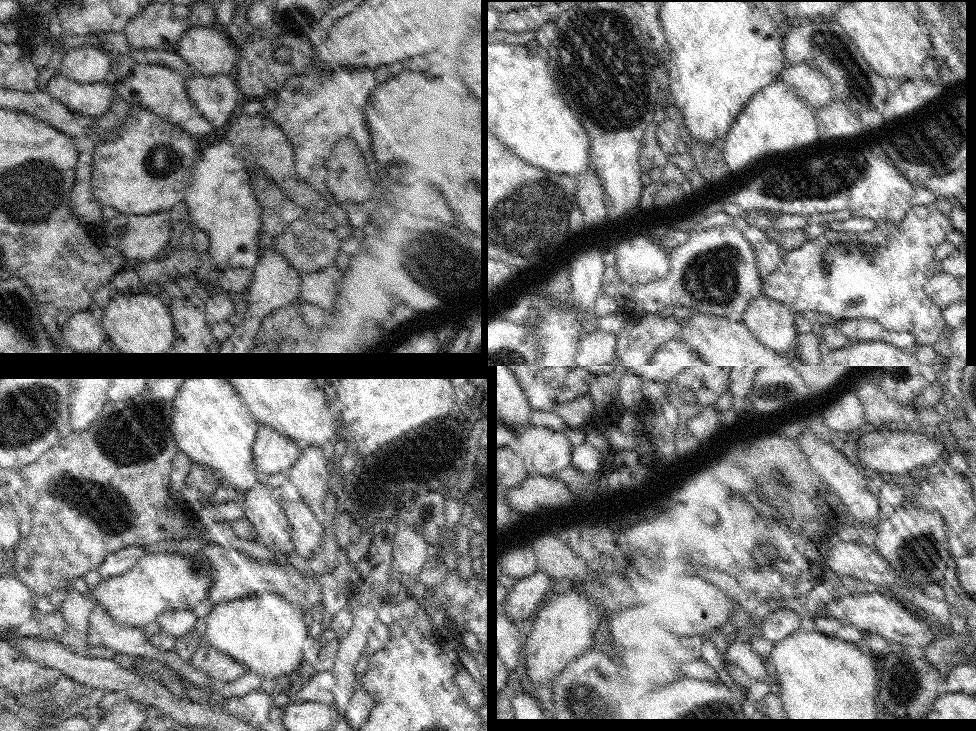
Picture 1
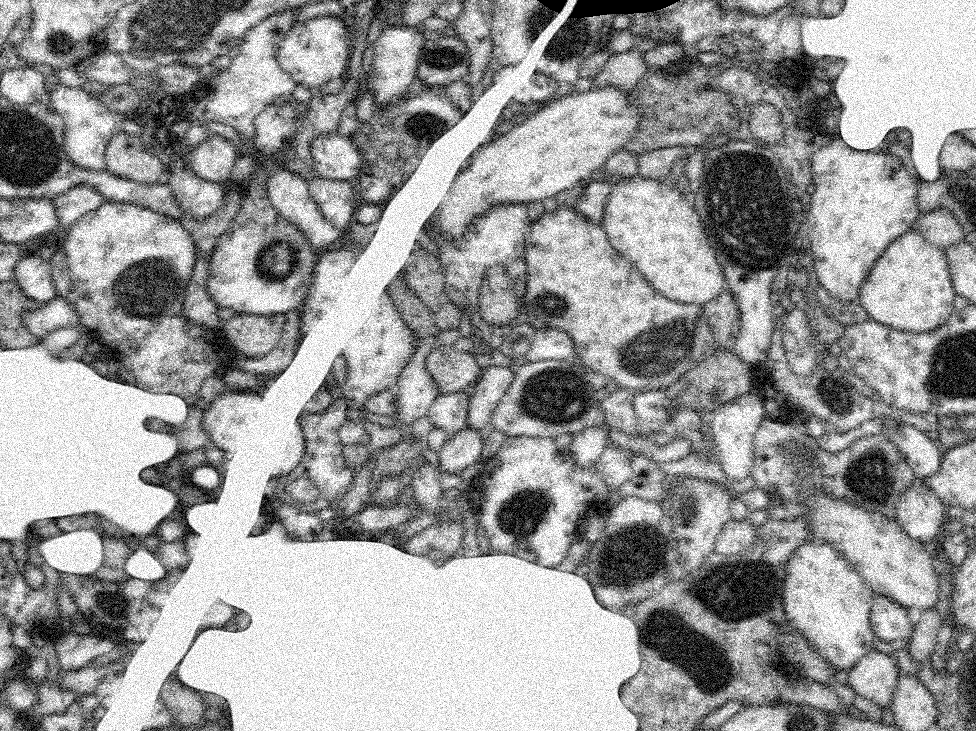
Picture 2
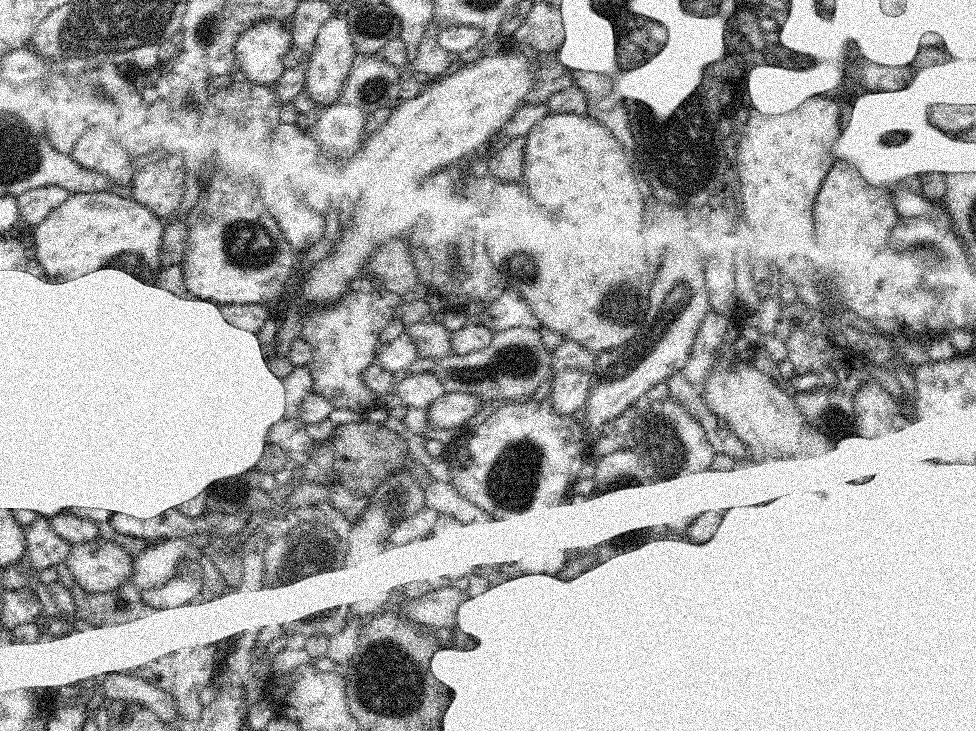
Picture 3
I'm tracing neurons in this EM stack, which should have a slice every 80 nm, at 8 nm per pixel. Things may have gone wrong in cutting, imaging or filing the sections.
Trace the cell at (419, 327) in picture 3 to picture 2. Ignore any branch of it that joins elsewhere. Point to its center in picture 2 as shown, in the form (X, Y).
(453, 370)

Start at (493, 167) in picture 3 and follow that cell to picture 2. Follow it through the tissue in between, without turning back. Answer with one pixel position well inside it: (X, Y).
(592, 206)

